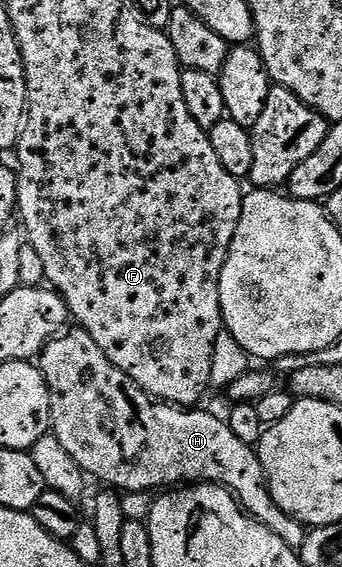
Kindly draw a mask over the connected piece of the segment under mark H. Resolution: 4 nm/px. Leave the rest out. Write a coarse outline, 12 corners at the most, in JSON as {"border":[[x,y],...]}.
{"border":[[87,331],[47,343],[52,433],[122,493],[213,483],[300,549],[257,450],[155,401]]}

